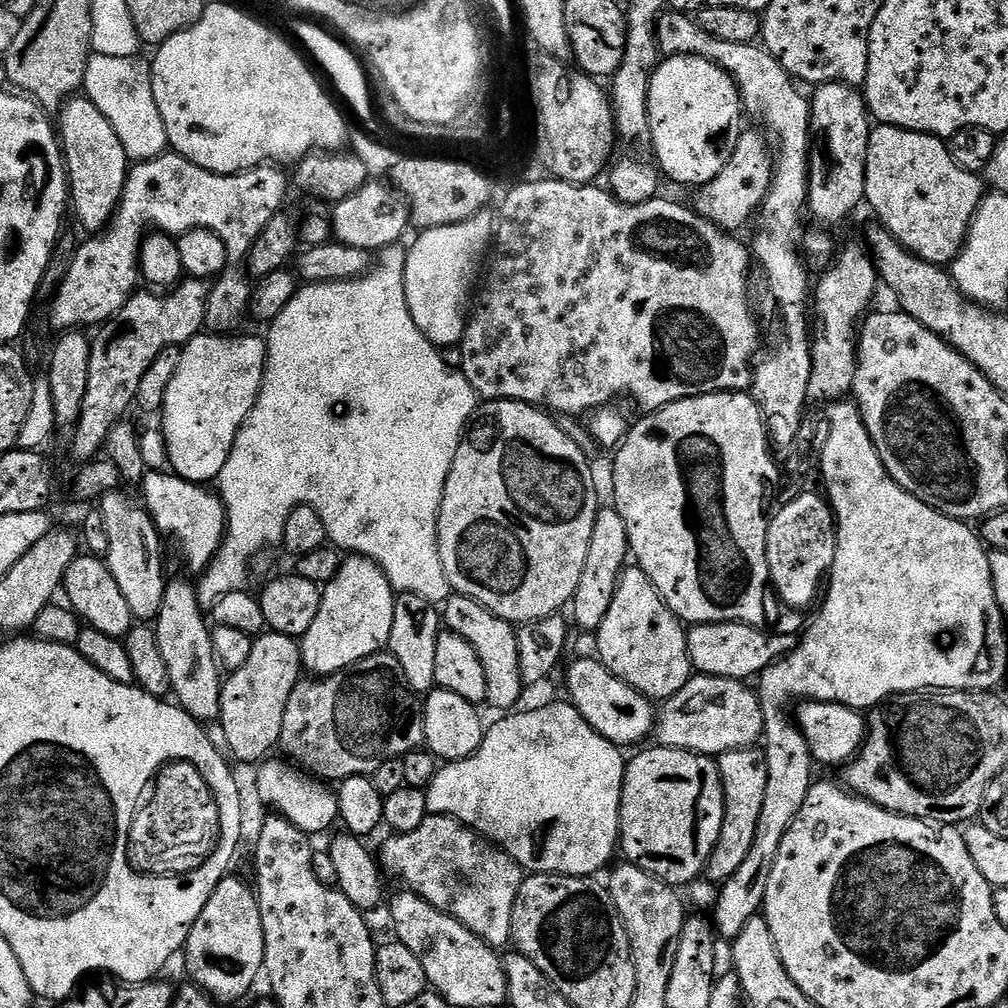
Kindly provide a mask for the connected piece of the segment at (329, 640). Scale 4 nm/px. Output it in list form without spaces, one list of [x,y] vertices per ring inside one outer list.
[[[355,554],[345,557],[338,574],[323,587],[318,615],[301,637],[303,669],[314,676],[332,675],[383,651],[393,626],[395,597],[395,589],[373,560]]]

